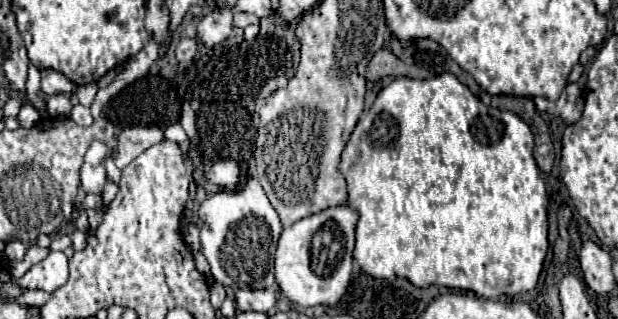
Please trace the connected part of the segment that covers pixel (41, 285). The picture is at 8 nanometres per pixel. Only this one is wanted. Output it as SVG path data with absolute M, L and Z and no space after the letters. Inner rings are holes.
M51 252L43 262L31 266L25 276L17 280L19 286L27 290L45 290L53 292L59 286L63 286L69 278L69 266L67 266L67 256L63 252Z

